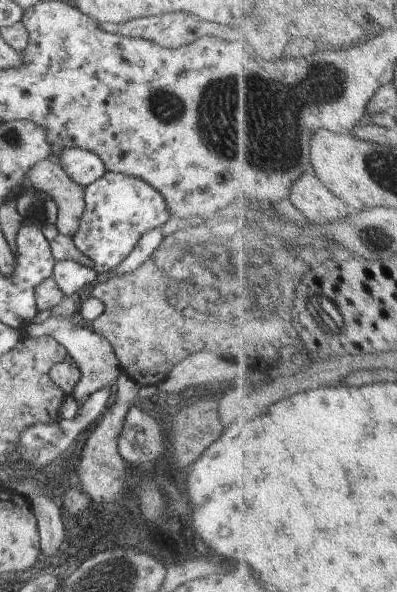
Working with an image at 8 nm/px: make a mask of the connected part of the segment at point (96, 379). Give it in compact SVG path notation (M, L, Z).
M51 313L44 323L39 325L29 324L26 327L26 331L28 336L32 338L51 336L65 348L65 351L68 352L77 364L77 370L79 370L80 375L70 395L75 401L83 402L89 395L100 390L102 387L111 387L117 381L120 370L118 367L118 359L110 343L104 337L91 331L90 328L75 327L70 322L70 319L69 316L67 318L63 318L62 316L53 318Z

